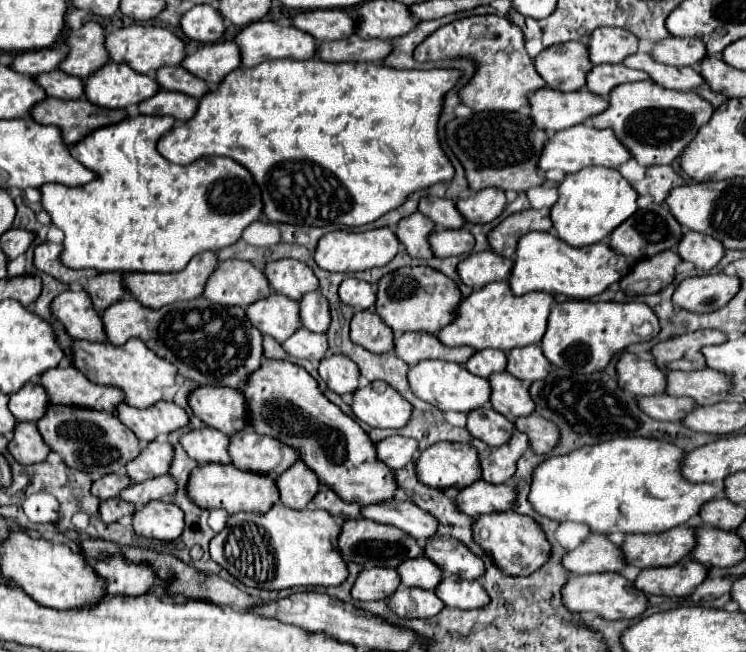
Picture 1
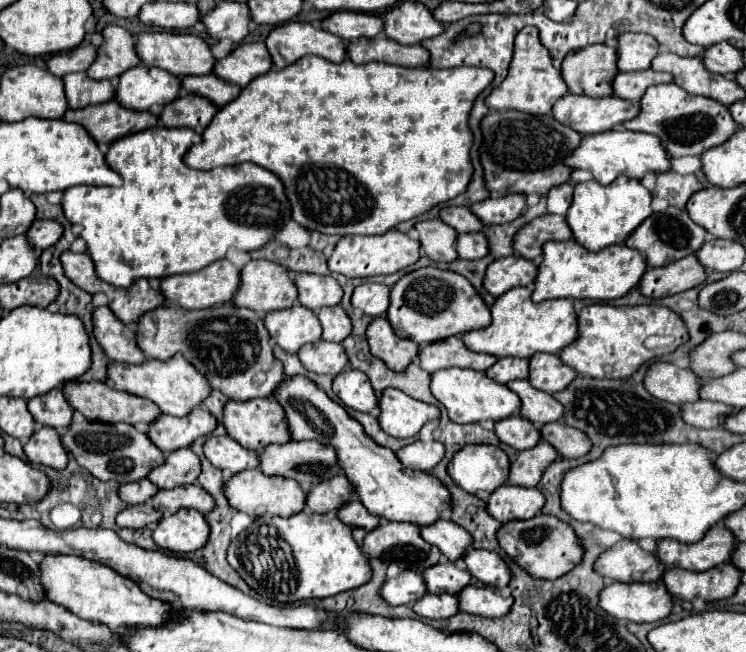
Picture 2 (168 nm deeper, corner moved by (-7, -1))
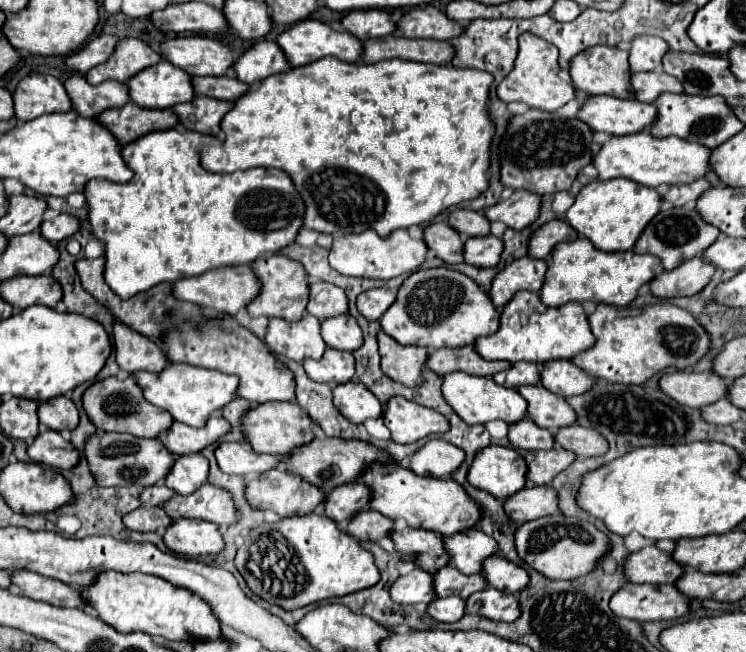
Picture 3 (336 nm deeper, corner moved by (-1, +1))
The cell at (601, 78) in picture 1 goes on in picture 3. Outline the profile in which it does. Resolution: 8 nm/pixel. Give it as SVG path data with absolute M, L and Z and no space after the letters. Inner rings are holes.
M663 70L637 72L631 76L631 84L639 102L655 102L663 92L683 94L683 84L677 78L665 74Z

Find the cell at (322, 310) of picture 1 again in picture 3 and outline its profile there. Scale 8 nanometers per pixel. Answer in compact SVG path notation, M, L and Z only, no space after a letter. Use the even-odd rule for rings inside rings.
M353 316L329 318L321 322L321 334L329 348L355 352L363 346L363 332Z

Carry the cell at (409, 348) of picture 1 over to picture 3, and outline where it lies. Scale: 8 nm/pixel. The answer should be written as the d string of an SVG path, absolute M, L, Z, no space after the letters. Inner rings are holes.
M465 346L463 350L435 350L429 354L427 368L431 368L435 374L445 376L451 372L467 372L473 376L493 376L497 372L509 370L509 362L487 362L483 360L473 346Z

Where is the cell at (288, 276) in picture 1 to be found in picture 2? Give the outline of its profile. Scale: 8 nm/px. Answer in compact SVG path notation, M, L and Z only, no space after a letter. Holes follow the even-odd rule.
M299 272L293 282L299 292L297 302L305 308L317 310L321 306L335 306L341 300L341 286L331 276Z

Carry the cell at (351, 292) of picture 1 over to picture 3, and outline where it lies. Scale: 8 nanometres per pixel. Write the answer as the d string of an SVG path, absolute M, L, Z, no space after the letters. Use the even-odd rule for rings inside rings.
M373 288L359 294L357 308L363 316L367 316L367 320L379 320L387 312L387 308L395 302L395 296L397 294L387 288Z

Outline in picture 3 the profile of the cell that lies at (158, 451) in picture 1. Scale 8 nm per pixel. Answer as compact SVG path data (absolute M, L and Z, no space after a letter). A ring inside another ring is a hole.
M189 454L177 458L171 474L167 474L165 484L177 494L191 494L207 482L209 460L203 454Z

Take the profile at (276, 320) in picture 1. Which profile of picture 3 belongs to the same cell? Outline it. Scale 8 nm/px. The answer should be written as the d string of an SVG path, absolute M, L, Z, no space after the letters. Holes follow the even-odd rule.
M305 314L299 322L271 318L265 344L271 352L287 356L295 362L303 362L305 358L319 360L327 350L327 344L321 338L319 320L311 314Z

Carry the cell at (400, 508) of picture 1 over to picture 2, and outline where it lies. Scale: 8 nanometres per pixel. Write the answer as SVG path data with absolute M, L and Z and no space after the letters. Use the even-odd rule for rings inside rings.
M445 518L435 520L435 524L431 526L421 526L419 530L425 542L437 546L451 560L459 560L473 542L471 536L461 526Z

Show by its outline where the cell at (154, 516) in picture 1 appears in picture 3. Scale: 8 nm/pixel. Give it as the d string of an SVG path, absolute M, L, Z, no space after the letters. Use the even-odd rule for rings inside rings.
M187 518L173 522L167 528L163 540L171 552L189 558L219 554L225 548L219 526L209 522L195 522Z

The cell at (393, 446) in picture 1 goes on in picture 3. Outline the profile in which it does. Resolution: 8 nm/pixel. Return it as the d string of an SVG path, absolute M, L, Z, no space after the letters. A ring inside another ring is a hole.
M441 438L429 440L411 458L411 470L419 476L449 478L465 460L465 452Z

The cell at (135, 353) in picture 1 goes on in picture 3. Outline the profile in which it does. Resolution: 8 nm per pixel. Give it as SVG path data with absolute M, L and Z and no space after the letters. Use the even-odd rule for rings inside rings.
M171 364L167 366L167 370L163 370L163 374L139 372L133 376L135 380L139 380L139 386L143 388L143 394L149 402L167 410L177 422L197 426L197 428L205 426L205 422L213 412L223 410L231 400L235 400L237 388L239 388L239 382L235 376L227 376L217 370L197 368L191 364Z

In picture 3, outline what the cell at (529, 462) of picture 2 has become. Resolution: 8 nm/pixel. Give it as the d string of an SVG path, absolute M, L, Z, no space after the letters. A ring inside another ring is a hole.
M563 448L555 450L541 450L535 454L535 458L529 462L527 482L529 484L549 484L559 472L569 468L575 462L575 454Z

